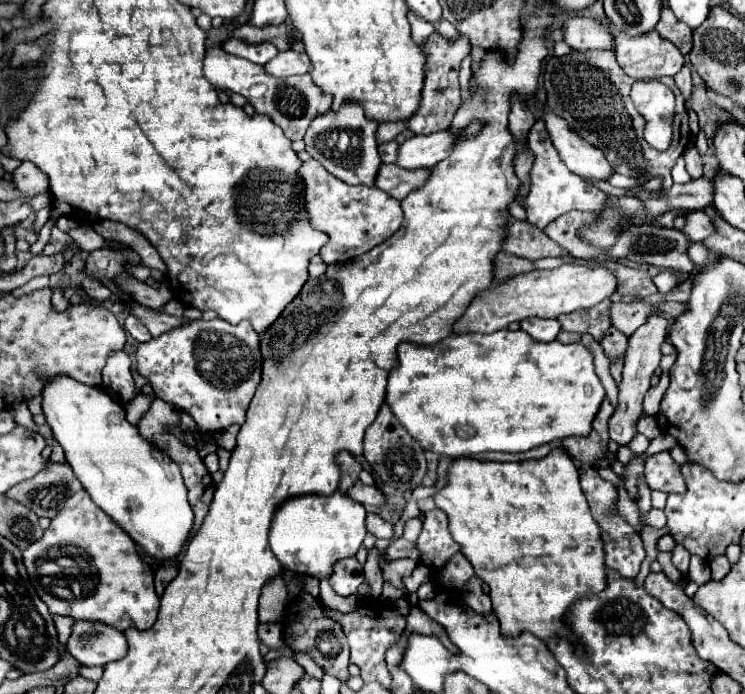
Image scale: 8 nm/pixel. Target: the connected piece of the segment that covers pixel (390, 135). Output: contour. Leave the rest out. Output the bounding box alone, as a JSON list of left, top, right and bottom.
[377,120,407,142]

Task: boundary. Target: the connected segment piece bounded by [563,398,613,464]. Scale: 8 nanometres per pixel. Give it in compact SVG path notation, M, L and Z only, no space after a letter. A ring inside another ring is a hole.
M605 398L593 420L591 436L569 436L567 440L563 440L563 446L571 452L575 460L579 460L581 464L593 464L597 458L605 454L605 446L609 442L607 422L611 414L613 414L613 406L609 404L609 398Z

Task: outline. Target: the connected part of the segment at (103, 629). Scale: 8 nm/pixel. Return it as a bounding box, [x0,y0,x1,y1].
[65,620,127,666]

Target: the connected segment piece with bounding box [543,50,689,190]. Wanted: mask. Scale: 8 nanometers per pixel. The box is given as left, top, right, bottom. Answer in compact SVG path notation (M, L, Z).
M571 50L563 58L547 60L543 68L547 104L569 122L571 130L575 130L581 138L599 148L607 156L607 162L615 168L615 172L639 178L641 184L647 184L651 178L659 176L661 190L669 190L673 186L671 168L675 166L677 158L689 144L689 128L687 128L687 110L683 106L685 98L677 88L674 78L664 76L660 81L673 88L677 98L677 120L673 120L673 140L665 152L659 152L645 142L641 134L645 128L645 120L639 118L639 112L635 110L633 100L629 96L631 84L635 80L623 74L611 50L591 50L591 52Z

